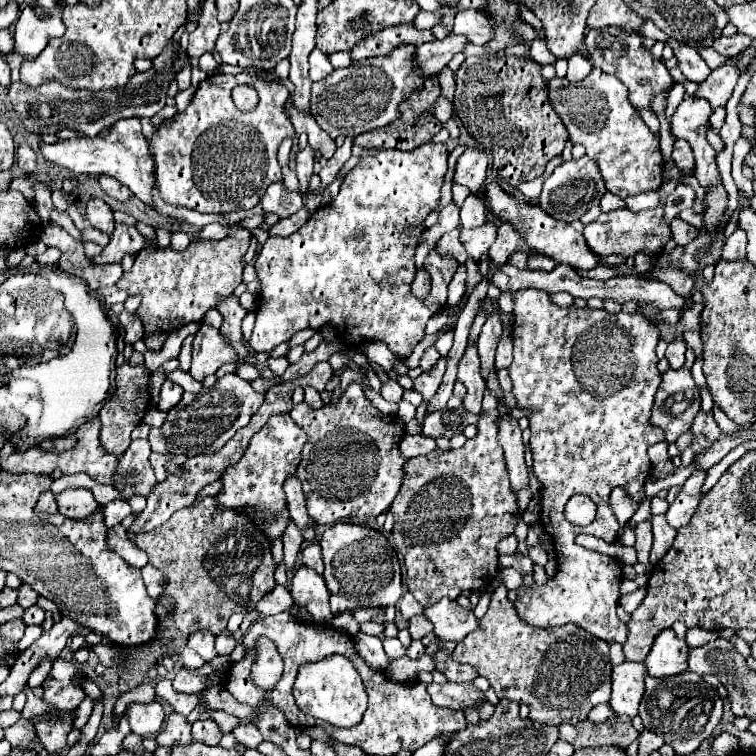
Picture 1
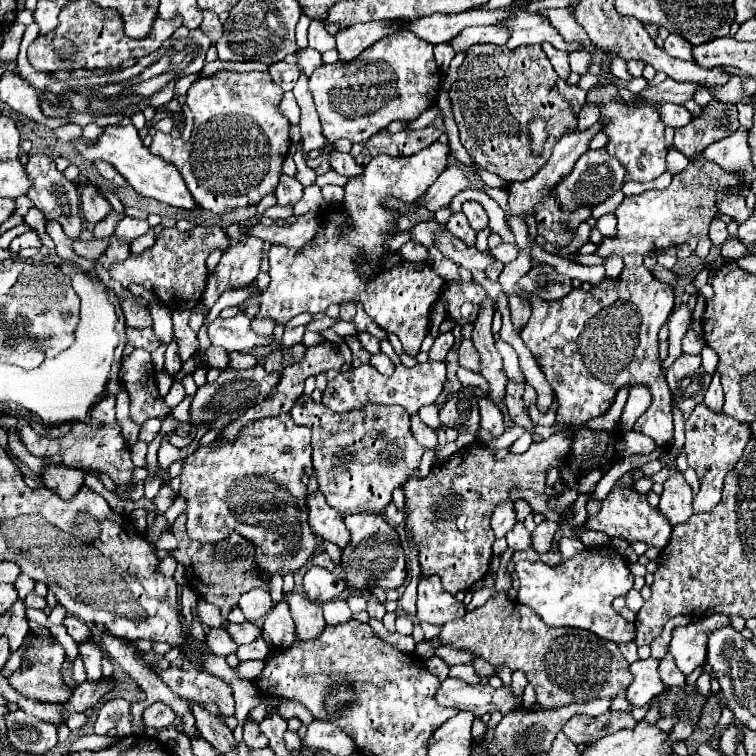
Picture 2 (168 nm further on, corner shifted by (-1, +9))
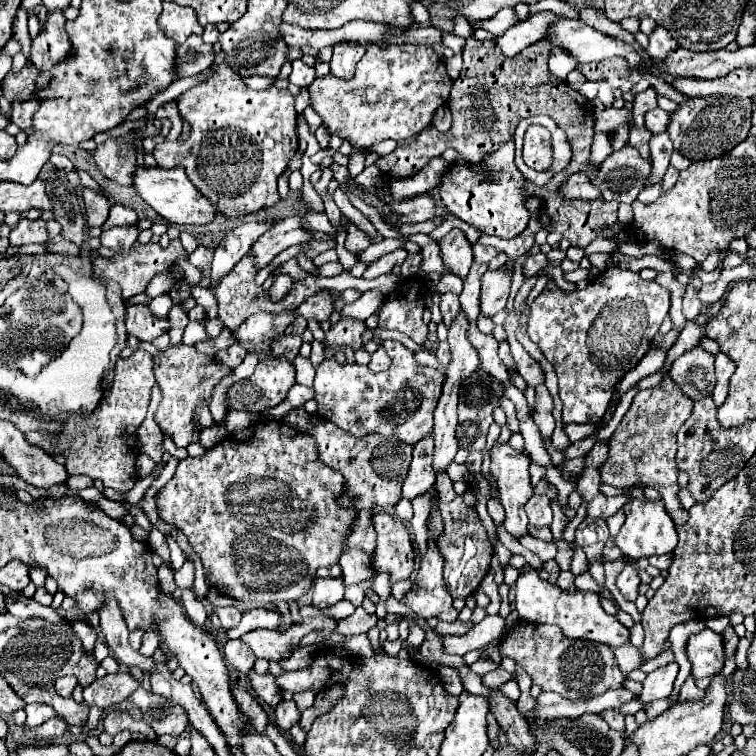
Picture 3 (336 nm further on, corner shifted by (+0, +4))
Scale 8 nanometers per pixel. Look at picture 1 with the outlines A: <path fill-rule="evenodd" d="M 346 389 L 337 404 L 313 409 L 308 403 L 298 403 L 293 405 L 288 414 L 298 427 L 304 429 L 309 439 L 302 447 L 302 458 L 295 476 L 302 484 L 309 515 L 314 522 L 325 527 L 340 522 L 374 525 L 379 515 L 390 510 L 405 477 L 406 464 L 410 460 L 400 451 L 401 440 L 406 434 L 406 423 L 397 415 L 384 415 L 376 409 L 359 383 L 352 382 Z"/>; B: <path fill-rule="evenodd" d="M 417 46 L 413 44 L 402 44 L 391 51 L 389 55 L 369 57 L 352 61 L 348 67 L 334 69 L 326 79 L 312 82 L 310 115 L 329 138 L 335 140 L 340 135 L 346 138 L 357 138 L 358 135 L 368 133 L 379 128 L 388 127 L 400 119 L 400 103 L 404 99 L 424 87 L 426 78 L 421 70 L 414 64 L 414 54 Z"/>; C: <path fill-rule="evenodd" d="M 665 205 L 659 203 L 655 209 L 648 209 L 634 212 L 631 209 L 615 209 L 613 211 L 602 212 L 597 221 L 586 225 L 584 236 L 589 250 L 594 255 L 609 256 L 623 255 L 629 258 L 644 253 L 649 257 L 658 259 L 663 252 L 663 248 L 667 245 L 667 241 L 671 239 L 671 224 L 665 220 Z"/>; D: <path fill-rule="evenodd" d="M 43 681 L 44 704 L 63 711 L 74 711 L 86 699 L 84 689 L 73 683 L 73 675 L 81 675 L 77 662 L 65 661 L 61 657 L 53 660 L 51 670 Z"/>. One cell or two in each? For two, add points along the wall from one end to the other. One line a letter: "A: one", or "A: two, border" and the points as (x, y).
A: one
B: one
C: one
D: one

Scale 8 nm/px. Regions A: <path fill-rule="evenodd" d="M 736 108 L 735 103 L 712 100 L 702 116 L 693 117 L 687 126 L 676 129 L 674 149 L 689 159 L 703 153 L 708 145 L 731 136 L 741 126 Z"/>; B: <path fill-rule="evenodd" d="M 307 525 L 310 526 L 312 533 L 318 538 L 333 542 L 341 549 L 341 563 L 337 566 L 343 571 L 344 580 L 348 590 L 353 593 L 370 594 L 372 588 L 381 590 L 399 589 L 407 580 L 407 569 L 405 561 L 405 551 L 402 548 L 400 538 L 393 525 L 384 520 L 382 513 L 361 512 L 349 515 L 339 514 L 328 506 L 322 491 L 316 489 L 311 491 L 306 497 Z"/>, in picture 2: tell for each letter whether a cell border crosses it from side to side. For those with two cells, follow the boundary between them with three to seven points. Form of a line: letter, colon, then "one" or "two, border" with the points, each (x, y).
A: one
B: two, border (343, 515), (342, 523), (349, 538), (341, 549)

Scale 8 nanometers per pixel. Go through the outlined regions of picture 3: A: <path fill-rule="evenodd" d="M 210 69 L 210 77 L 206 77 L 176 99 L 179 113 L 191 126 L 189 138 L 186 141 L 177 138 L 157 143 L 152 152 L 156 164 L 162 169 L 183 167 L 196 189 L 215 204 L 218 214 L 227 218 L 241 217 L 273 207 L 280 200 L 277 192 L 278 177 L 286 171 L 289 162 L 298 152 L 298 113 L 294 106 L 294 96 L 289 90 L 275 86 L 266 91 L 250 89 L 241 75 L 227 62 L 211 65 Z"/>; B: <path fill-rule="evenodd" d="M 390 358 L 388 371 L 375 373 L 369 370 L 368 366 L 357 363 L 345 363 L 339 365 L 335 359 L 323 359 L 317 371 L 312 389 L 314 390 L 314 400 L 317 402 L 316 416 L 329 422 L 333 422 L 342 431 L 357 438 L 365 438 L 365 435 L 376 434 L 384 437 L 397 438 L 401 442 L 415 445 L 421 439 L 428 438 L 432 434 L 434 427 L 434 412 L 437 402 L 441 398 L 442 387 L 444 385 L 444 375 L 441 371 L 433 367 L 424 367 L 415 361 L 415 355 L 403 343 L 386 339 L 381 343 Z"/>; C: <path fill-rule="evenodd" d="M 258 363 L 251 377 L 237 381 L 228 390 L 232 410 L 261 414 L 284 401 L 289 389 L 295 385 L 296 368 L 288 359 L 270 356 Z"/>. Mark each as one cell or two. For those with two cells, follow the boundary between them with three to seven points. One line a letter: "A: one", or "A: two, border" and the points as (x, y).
A: one
B: one
C: one

